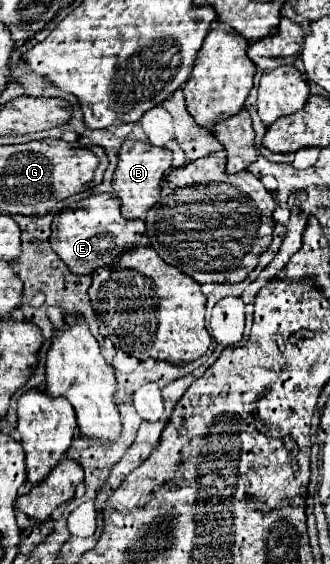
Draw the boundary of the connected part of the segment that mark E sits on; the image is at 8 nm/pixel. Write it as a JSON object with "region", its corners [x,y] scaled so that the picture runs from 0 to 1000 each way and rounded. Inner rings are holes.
{"region":[[[291,342],[164,381],[152,434],[218,484],[273,488],[285,477],[345,466],[345,459],[370,452],[370,445],[448,434],[448,417],[436,392],[376,388],[364,381],[364,356],[352,346]]]}

